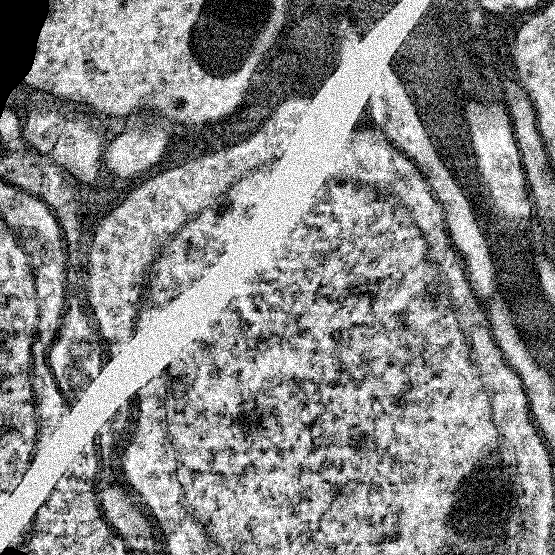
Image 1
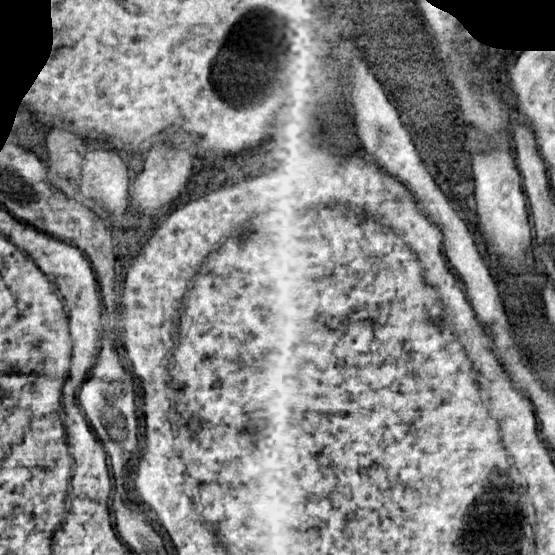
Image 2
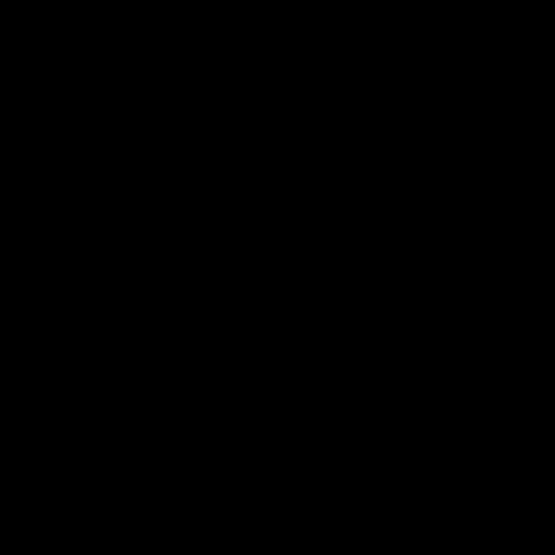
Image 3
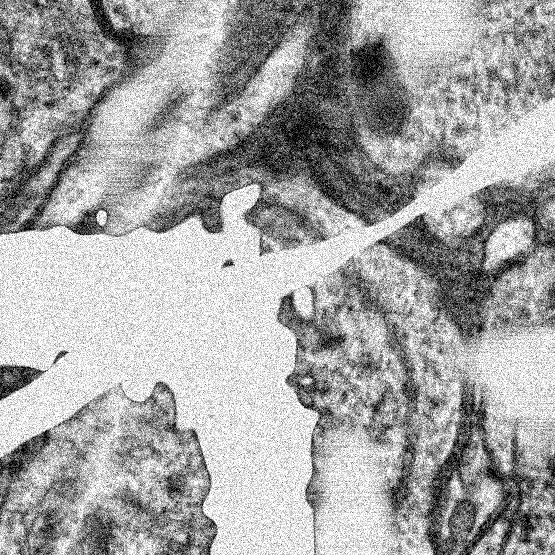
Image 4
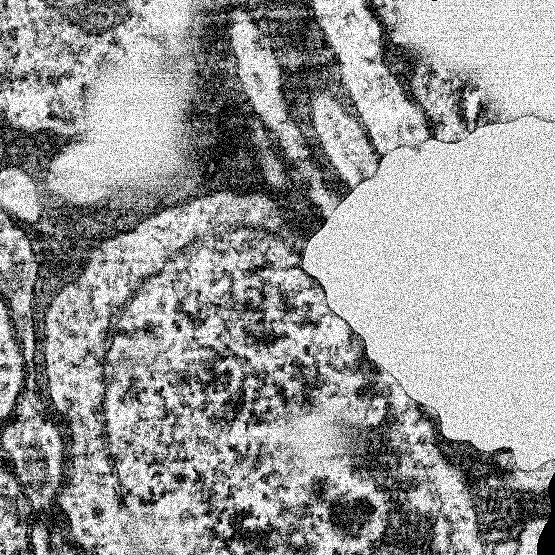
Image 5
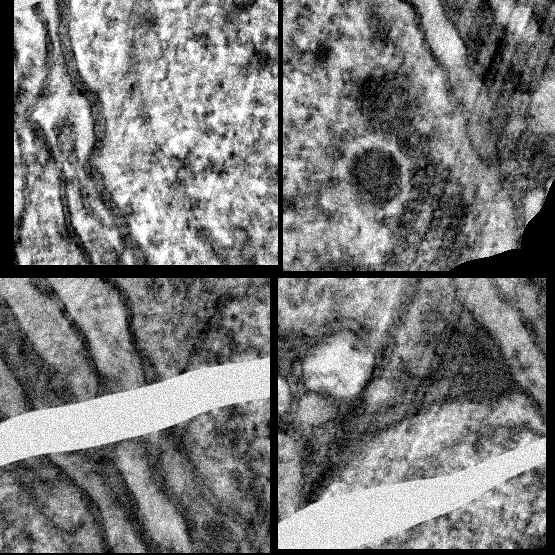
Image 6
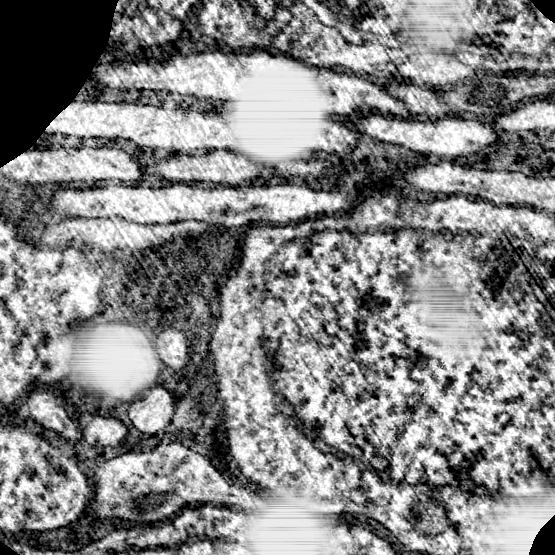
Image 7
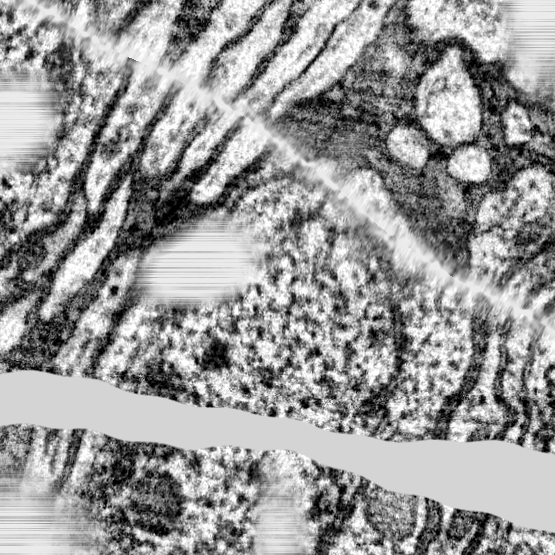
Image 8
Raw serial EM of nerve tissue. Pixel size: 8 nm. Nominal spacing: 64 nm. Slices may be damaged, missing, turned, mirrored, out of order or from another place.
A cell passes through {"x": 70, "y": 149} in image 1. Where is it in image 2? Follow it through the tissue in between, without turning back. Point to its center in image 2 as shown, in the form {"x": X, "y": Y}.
{"x": 104, "y": 180}

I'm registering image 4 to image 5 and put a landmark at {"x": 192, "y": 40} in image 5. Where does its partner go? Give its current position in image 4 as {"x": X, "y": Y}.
{"x": 354, "y": 37}

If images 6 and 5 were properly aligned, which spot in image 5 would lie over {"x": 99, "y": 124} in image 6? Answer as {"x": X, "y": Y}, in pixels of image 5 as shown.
{"x": 71, "y": 460}

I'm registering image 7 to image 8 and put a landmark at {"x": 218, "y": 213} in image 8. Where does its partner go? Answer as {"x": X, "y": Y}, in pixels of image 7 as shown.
{"x": 357, "y": 225}

